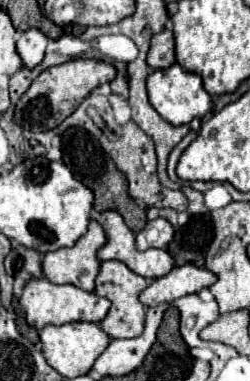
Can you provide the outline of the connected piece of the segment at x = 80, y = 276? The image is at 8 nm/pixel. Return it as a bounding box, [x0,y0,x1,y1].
[43,219,105,291]

